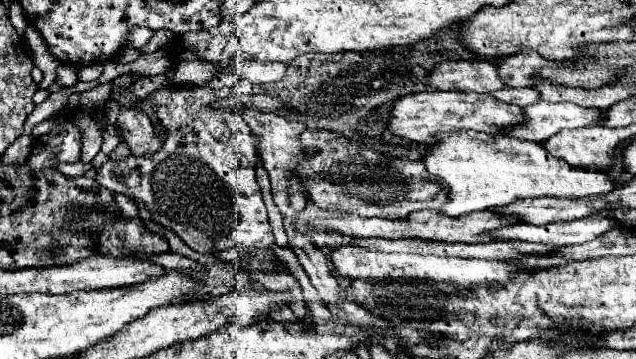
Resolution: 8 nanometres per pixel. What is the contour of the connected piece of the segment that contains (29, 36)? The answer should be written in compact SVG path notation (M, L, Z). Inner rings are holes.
M28 25L26 31L24 31L24 43L28 47L28 53L30 53L32 61L34 61L34 65L44 73L44 79L42 79L40 87L48 89L56 81L56 67L60 65L58 59L52 57L52 53L48 51L42 35L32 25Z

